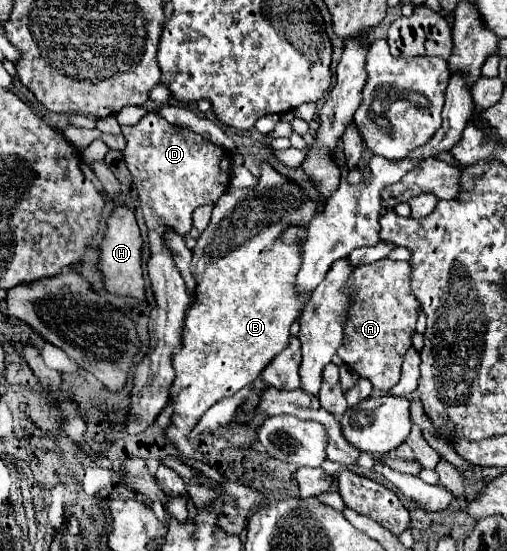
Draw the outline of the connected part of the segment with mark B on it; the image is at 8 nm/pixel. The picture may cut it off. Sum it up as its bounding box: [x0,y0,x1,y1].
[168,163,316,461]

